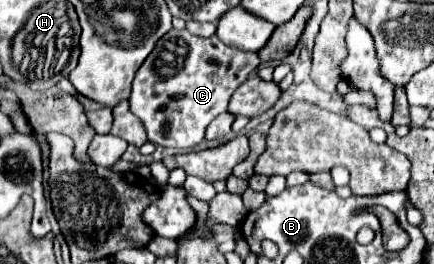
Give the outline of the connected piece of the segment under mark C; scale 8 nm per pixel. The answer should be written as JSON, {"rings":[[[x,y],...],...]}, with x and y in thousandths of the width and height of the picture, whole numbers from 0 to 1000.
{"rings":[[[431,110],[385,117],[320,254],[297,367],[302,420],[329,458],[339,527],[371,557],[435,564],[468,534],[477,473],[514,420],[541,337],[592,261],[592,201],[565,201],[514,170],[500,133],[482,148],[440,133]]]}

